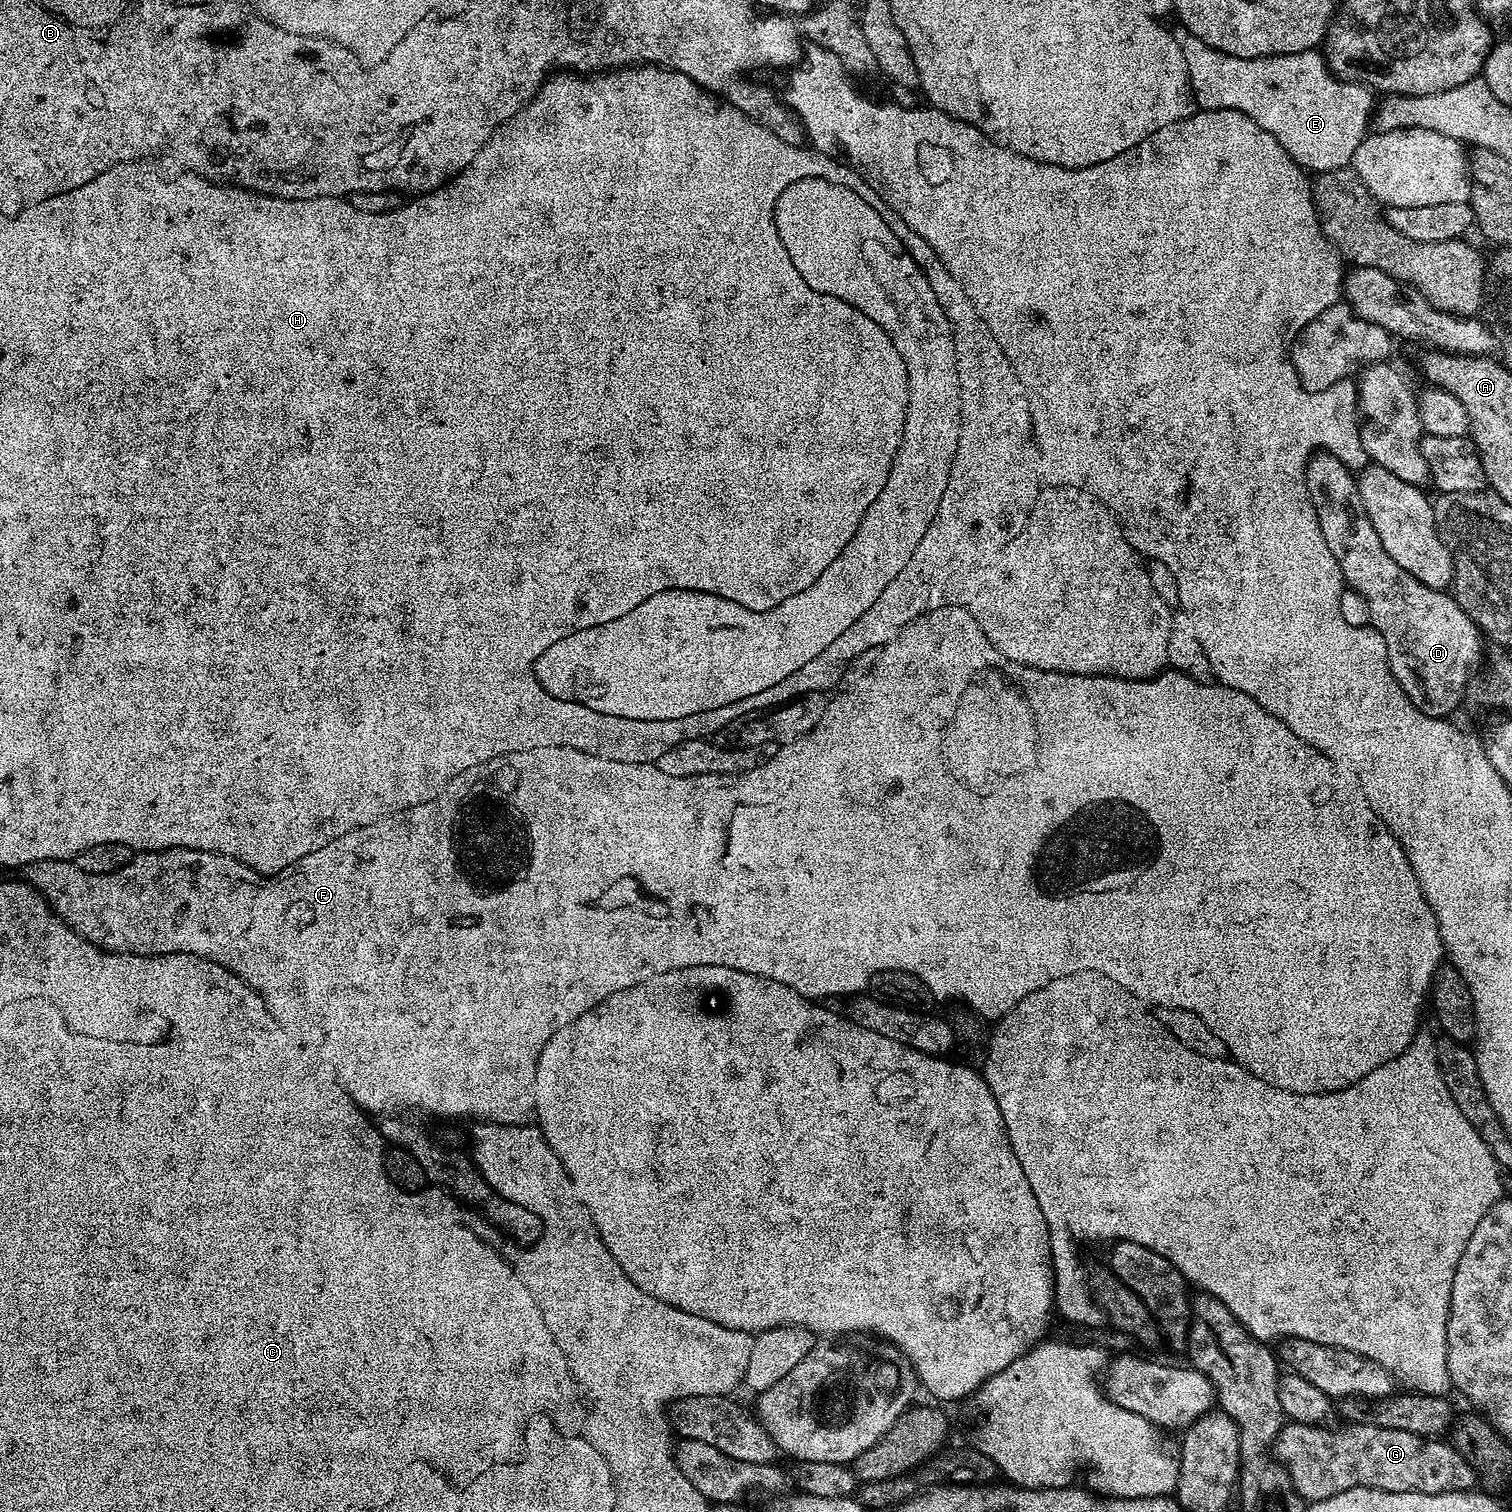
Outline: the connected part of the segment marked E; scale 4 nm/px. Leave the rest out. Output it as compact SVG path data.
M1191 38L1183 41L1182 49L1197 109L1242 114L1274 137L1282 150L1309 173L1347 169L1358 146L1369 135L1374 120L1373 93L1355 82L1337 80L1319 51L1241 62L1221 58Z

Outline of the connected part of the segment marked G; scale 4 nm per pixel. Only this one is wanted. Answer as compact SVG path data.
M1297 1422L1285 1423L1284 1429L1276 1436L1274 1445L1274 1455L1284 1468L1290 1474L1290 1478L1294 1482L1296 1492L1306 1502L1315 1502L1317 1500L1325 1500L1334 1494L1340 1494L1342 1490L1350 1490L1351 1488L1377 1488L1378 1490L1386 1490L1387 1492L1425 1492L1426 1494L1442 1494L1443 1492L1470 1492L1477 1487L1476 1479L1478 1473L1472 1467L1472 1463L1460 1453L1455 1443L1449 1442L1444 1438L1433 1438L1430 1436L1419 1436L1412 1434L1410 1430L1402 1430L1401 1428L1387 1428L1386 1426L1378 1426L1367 1422L1348 1422L1345 1428L1328 1428L1327 1423L1322 1424L1299 1424Z

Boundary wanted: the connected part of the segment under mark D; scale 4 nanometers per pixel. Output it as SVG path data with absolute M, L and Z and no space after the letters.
M1327 454L1313 456L1308 464L1308 493L1316 507L1326 546L1330 546L1330 554L1334 554L1347 587L1351 591L1353 588L1368 603L1368 612L1372 615L1371 627L1380 632L1388 644L1388 661L1396 675L1396 681L1402 686L1402 690L1406 690L1414 706L1418 706L1426 714L1451 717L1451 712L1460 703L1465 703L1468 686L1482 668L1486 647L1484 648L1485 641L1480 629L1466 614L1466 610L1458 606L1455 595L1418 582L1414 574L1402 570L1402 566L1398 566L1398 562L1394 562L1394 558L1386 554L1386 546L1382 546L1382 538L1378 538L1378 530L1374 530L1374 522L1370 522L1370 514L1366 514L1360 481L1343 460Z

